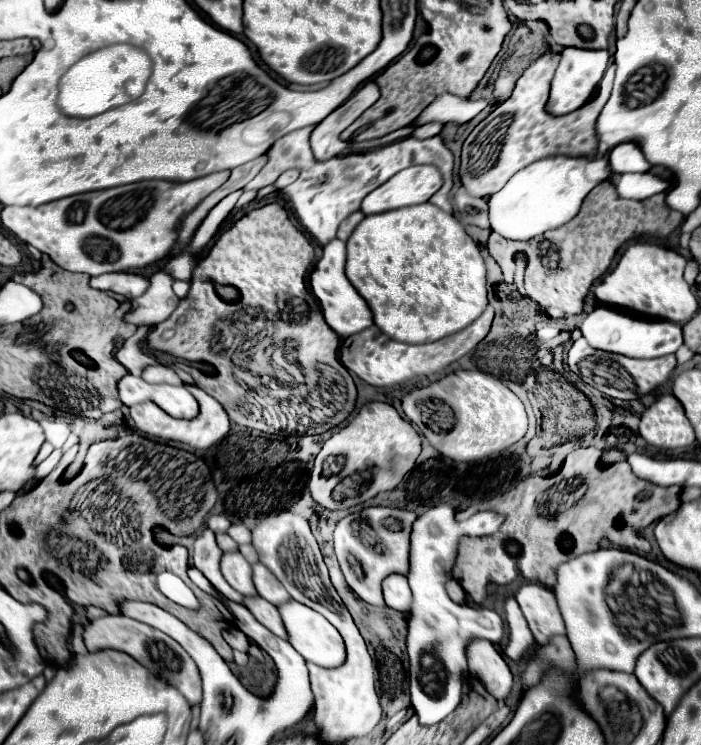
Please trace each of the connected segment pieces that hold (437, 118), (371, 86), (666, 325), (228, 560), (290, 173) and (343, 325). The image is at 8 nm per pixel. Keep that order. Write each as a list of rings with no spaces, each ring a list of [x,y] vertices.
[[[442,92],[434,98],[434,102],[422,112],[418,126],[426,124],[426,122],[468,122],[472,120],[476,114],[480,114],[484,108],[488,106],[486,100],[466,100],[466,98],[458,98],[454,94]]]
[[[370,80],[370,82],[366,82],[356,94],[352,94],[352,98],[348,98],[340,108],[336,108],[336,110],[324,120],[324,124],[318,124],[318,126],[314,128],[314,132],[312,132],[312,138],[310,138],[310,146],[312,146],[312,150],[314,150],[314,156],[316,156],[318,160],[328,160],[328,158],[338,156],[338,154],[340,154],[342,150],[346,150],[346,148],[352,148],[352,150],[370,150],[370,148],[378,148],[378,146],[384,146],[384,144],[389,144],[410,136],[414,129],[412,126],[401,128],[382,138],[372,139],[370,142],[360,142],[360,144],[356,144],[356,142],[342,142],[342,140],[340,140],[342,130],[346,130],[346,128],[348,128],[364,110],[368,110],[378,98],[380,98],[380,88],[378,88],[378,84],[376,84],[374,80]]]
[[[608,306],[594,308],[582,322],[580,330],[592,348],[622,354],[628,358],[660,358],[666,354],[674,354],[684,344],[680,324],[674,324],[670,320],[642,320]]]
[[[226,552],[222,556],[222,574],[226,582],[242,596],[256,596],[256,588],[252,584],[252,566],[240,552]]]
[[[286,170],[286,172],[282,172],[282,174],[278,176],[278,180],[274,182],[274,188],[276,188],[276,190],[282,190],[282,188],[286,188],[288,184],[292,184],[296,178],[298,178],[298,172],[296,172],[296,170]]]
[[[334,238],[330,244],[324,246],[324,254],[310,274],[310,288],[322,306],[322,314],[324,314],[328,326],[340,338],[348,338],[374,324],[372,312],[368,310],[366,300],[356,292],[356,288],[348,282],[348,278],[344,274],[344,258],[346,258],[346,244],[338,238]]]

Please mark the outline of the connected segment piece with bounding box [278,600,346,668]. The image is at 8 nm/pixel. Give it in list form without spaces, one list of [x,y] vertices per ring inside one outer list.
[[[290,600],[282,606],[278,606],[278,610],[280,610],[280,616],[282,616],[284,626],[288,630],[288,642],[304,656],[306,662],[318,664],[322,668],[338,668],[344,664],[344,660],[346,660],[344,640],[326,618],[322,618],[318,612],[310,610],[308,606],[298,604],[296,600]]]

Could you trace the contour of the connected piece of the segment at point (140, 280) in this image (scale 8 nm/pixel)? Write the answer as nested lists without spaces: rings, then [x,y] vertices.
[[[118,272],[118,274],[102,274],[90,278],[90,286],[96,290],[108,290],[126,296],[128,300],[134,300],[146,292],[150,286],[150,280],[140,276],[140,274],[130,274],[130,272]]]

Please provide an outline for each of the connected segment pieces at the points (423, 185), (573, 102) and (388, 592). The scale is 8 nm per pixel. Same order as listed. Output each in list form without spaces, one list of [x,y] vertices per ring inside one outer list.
[[[410,166],[394,174],[388,182],[378,186],[376,190],[372,190],[362,202],[362,212],[370,216],[404,206],[424,204],[430,200],[434,192],[440,190],[440,186],[442,186],[442,176],[438,168]]]
[[[564,48],[560,54],[560,66],[556,70],[556,76],[552,80],[552,90],[550,90],[550,100],[546,104],[546,110],[554,116],[562,116],[568,112],[574,112],[586,104],[586,100],[592,96],[594,88],[602,80],[610,54],[608,50],[582,50],[582,48]]]
[[[390,574],[384,582],[384,600],[386,606],[390,606],[392,610],[398,612],[408,612],[410,604],[412,604],[412,592],[408,586],[408,578],[406,576],[398,576],[398,574]]]

